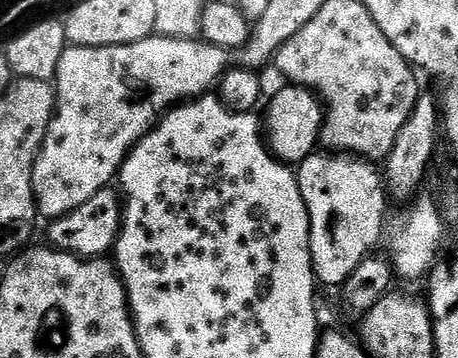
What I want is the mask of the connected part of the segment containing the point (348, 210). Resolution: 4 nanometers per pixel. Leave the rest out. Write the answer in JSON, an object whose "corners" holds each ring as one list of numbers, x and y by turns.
{"corners":[[314,152,296,167,297,183,309,213,309,247,316,281,325,286,340,287,355,272,364,258,370,257,385,234,387,191,383,174,372,161,340,152]]}

